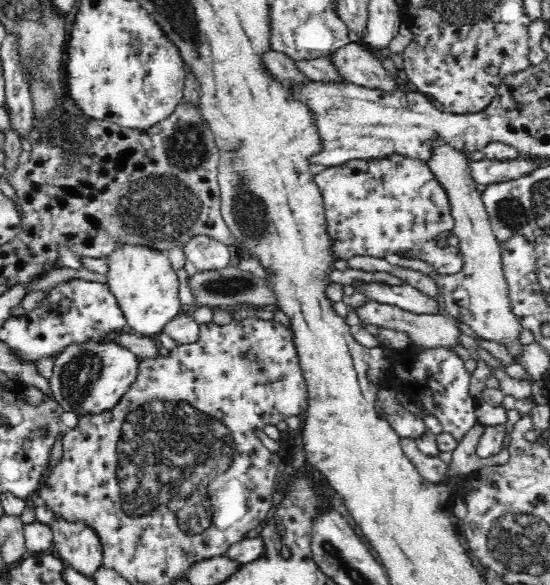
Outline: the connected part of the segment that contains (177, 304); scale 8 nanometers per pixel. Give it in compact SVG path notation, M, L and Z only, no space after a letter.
M118 238L113 251L105 258L107 284L125 312L128 330L143 336L161 333L164 325L181 311L181 285L167 250L157 249L149 243Z

